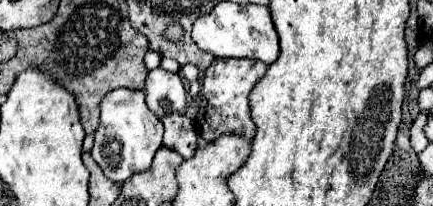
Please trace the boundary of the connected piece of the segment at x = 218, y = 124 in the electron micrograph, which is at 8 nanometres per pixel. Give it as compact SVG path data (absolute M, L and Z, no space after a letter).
M215 58L211 66L205 70L203 84L201 84L201 108L195 118L199 124L199 134L207 142L215 140L221 132L237 132L251 140L255 136L255 124L251 120L249 108L249 92L253 90L255 82L265 74L267 64L259 60L231 60L231 58Z

